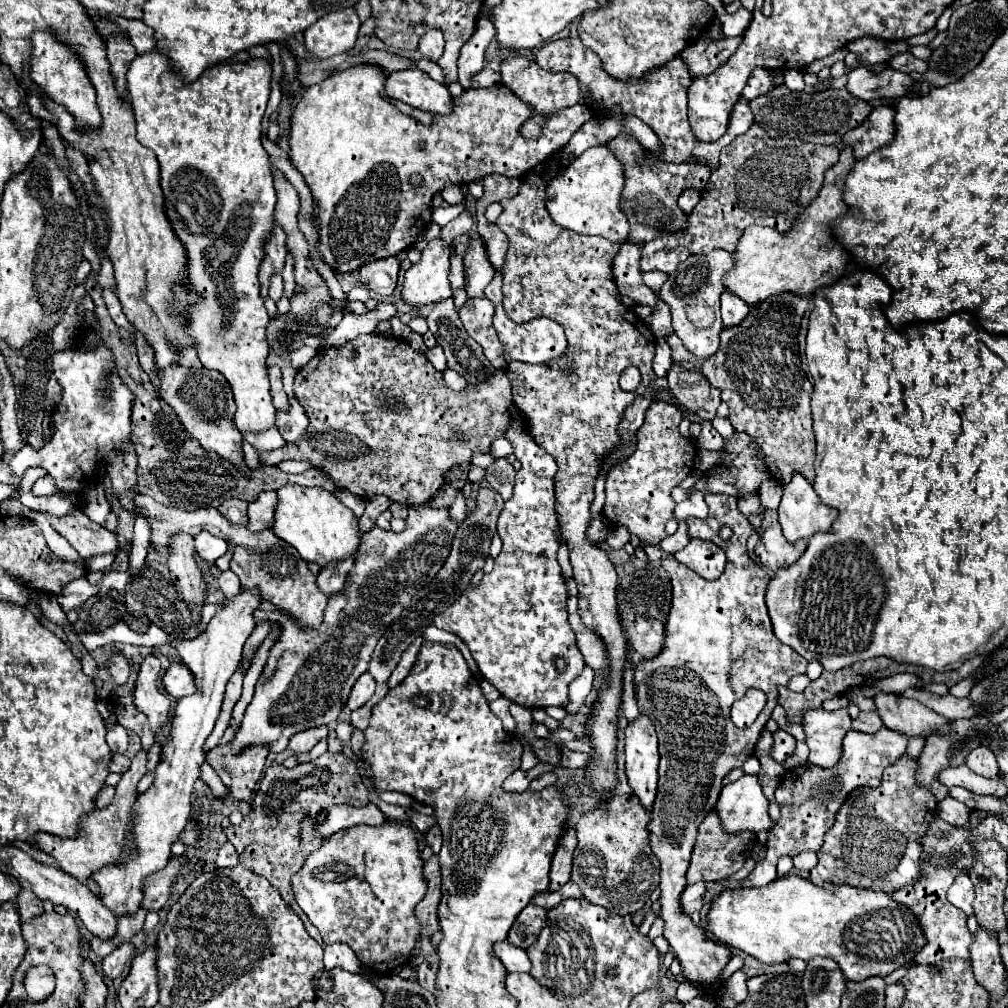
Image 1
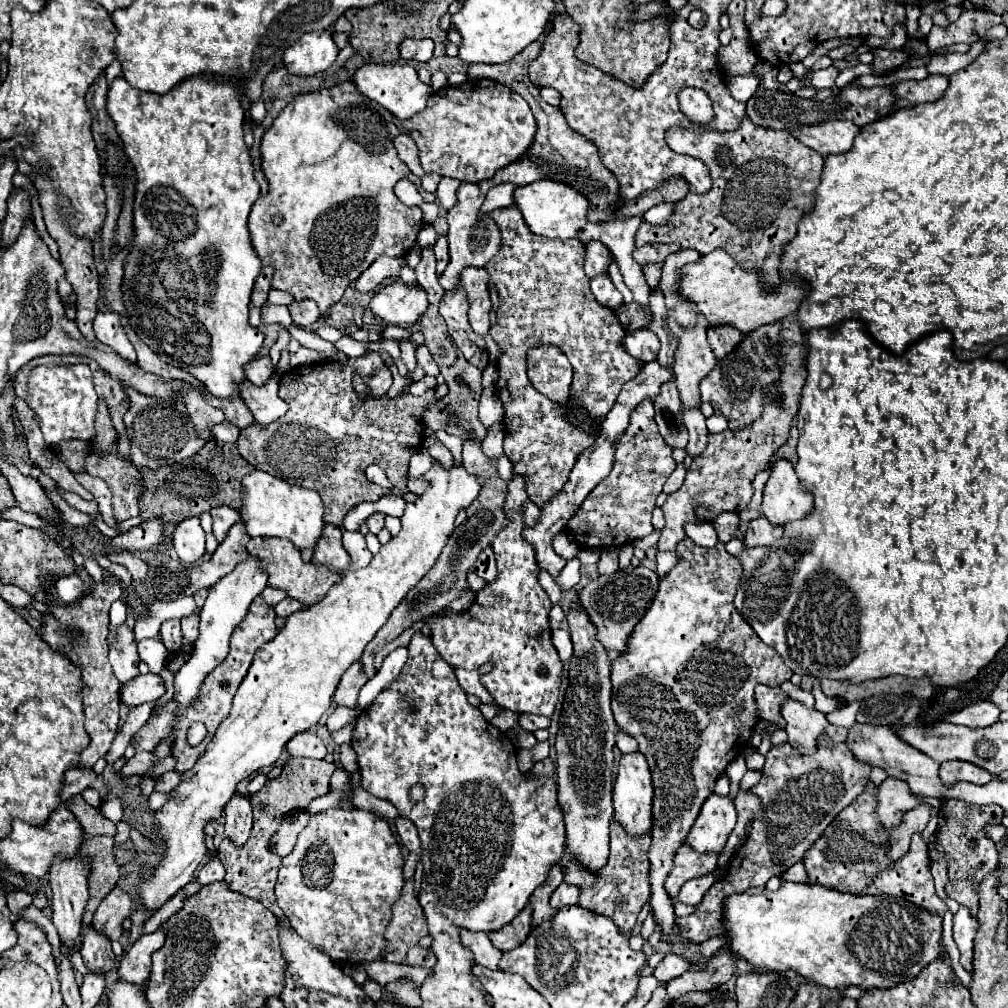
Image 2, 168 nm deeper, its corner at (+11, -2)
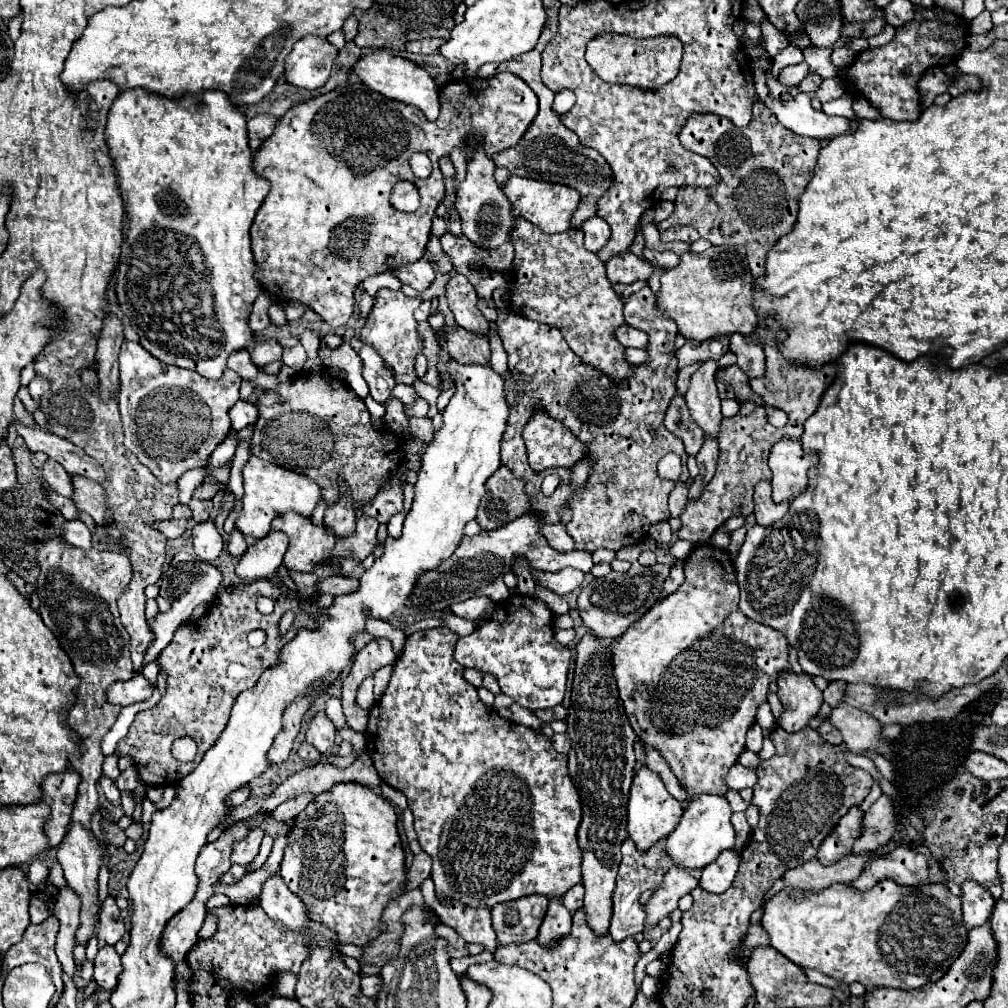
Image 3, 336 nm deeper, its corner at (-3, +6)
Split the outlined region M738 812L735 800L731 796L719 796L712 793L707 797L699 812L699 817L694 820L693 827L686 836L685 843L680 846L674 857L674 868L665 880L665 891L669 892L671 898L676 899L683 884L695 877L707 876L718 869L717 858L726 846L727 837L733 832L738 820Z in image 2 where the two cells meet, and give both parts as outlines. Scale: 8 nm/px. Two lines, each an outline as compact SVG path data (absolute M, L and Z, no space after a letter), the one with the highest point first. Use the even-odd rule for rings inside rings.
M712 793L703 803L699 817L694 820L693 827L686 836L685 843L689 844L689 847L693 847L694 851L703 854L706 852L721 853L726 846L727 837L730 836L735 824L737 824L737 816L735 800L731 800L731 796L719 796L719 794Z
M683 843L674 857L674 868L665 880L665 891L676 899L683 884L695 877L707 876L718 869L720 853L696 852L689 844Z

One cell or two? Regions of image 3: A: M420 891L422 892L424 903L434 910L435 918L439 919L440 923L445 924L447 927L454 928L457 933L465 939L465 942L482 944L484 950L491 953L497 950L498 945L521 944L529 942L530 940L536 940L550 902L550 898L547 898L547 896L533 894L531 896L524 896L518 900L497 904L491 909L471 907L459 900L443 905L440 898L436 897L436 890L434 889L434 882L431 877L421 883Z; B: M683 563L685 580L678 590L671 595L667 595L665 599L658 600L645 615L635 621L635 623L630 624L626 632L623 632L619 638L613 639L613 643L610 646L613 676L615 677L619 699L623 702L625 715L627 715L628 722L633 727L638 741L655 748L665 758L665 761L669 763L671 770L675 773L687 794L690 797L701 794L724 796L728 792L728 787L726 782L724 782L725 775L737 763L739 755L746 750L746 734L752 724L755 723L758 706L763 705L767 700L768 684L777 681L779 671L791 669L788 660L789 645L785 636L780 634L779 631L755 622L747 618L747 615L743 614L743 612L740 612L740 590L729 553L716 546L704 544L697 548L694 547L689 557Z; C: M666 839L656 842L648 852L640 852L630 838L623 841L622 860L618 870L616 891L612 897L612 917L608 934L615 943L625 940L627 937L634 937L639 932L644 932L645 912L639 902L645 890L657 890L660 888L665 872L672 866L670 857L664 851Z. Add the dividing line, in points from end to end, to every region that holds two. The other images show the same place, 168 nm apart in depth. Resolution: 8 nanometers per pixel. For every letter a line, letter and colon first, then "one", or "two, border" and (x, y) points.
A: two, border (490, 909), (491, 925), (498, 944)
B: one
C: one

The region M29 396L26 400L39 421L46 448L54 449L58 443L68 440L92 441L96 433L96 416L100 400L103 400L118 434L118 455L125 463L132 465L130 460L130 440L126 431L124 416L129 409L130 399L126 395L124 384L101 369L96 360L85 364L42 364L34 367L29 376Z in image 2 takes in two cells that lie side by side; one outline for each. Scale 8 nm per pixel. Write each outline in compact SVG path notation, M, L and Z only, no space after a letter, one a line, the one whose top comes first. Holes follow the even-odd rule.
M90 359L88 365L92 372L95 391L97 391L99 399L105 403L113 427L115 427L118 434L118 440L116 441L118 455L122 457L122 460L125 460L125 463L132 465L132 460L130 460L130 440L124 421L126 409L129 409L130 406L130 399L126 395L124 384L101 369L96 360Z
M42 364L34 367L29 376L28 391L26 402L39 421L46 448L53 450L58 443L68 440L82 440L90 443L95 437L100 399L93 385L89 365Z

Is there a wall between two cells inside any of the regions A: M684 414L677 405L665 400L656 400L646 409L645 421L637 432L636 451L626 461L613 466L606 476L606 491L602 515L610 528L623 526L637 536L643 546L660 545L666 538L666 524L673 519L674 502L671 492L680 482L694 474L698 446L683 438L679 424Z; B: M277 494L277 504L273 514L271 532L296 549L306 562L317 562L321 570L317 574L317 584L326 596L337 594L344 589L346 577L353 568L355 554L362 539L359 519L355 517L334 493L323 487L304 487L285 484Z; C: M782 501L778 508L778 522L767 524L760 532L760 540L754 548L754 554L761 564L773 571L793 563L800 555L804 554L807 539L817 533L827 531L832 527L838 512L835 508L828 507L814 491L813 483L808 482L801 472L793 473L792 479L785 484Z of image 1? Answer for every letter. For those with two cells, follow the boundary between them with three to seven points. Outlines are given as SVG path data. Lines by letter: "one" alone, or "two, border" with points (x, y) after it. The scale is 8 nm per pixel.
A: one
B: two, border (353, 556), (330, 560), (321, 567)
C: two, border (779, 522), (783, 535), (789, 541), (793, 542), (800, 537), (806, 539)

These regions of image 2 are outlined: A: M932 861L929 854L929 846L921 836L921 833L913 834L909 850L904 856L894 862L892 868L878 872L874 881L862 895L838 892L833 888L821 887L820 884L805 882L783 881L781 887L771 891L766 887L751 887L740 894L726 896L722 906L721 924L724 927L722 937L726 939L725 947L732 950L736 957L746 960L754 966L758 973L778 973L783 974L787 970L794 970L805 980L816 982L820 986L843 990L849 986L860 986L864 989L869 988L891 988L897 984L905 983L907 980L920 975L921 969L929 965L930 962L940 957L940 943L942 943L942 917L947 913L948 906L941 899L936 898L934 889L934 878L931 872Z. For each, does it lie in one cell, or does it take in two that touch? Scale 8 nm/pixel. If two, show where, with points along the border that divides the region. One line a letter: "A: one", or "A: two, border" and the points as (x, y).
A: two, border (863, 894), (884, 893), (900, 896), (941, 917)

